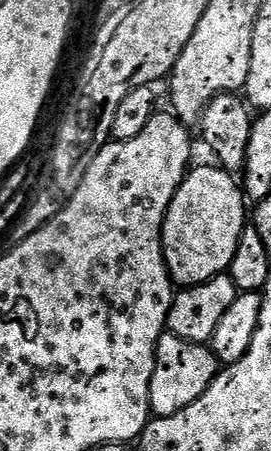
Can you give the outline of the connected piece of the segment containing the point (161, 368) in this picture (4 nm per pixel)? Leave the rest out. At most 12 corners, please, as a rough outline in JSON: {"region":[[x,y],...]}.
{"region":[[166,332],[150,408],[172,416],[200,400],[220,363],[209,345]]}

